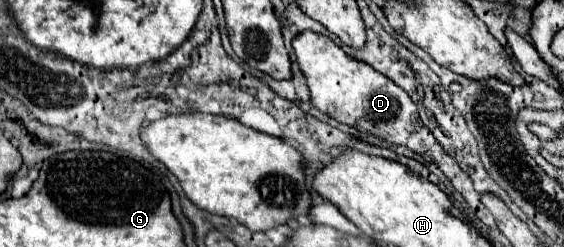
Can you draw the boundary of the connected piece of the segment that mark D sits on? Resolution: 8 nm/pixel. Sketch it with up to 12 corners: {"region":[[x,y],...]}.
{"region":[[325,35],[293,39],[313,107],[435,163],[487,227],[469,175],[385,75]]}

